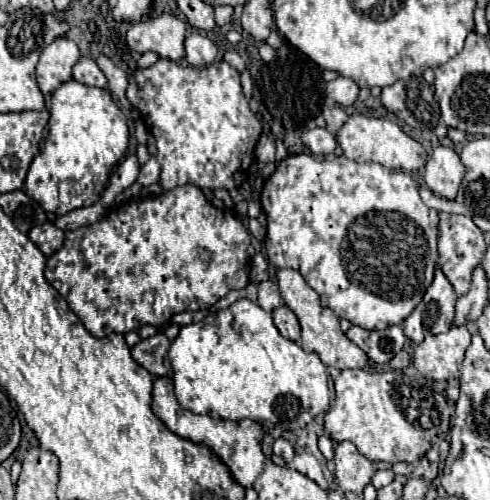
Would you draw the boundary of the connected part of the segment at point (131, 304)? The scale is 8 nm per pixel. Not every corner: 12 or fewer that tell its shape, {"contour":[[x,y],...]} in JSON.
{"contour":[[195,185],[65,233],[45,279],[93,337],[249,281]]}

